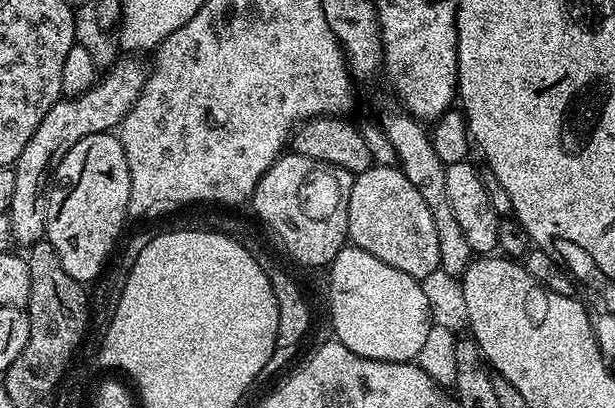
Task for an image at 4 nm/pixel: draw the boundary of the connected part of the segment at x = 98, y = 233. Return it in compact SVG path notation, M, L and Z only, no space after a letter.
M113 132L87 134L67 150L49 189L44 239L55 246L55 254L59 254L59 262L63 262L63 270L67 270L71 278L88 285L106 271L122 239L130 198L131 174L120 135Z

